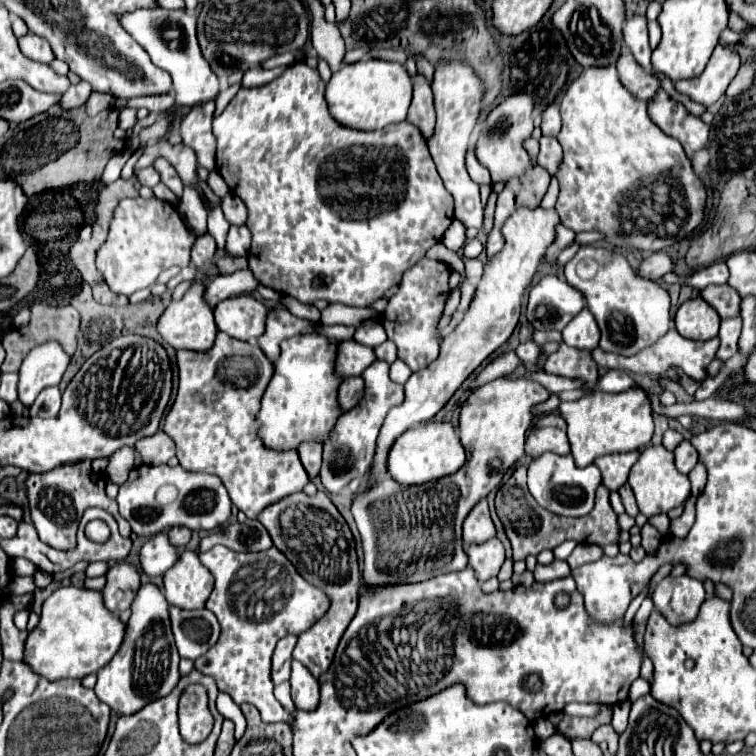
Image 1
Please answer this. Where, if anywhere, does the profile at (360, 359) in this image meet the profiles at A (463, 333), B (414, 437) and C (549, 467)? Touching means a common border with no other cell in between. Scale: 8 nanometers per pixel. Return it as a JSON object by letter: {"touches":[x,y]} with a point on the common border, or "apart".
{"A":"apart","B":"apart","C":"apart"}

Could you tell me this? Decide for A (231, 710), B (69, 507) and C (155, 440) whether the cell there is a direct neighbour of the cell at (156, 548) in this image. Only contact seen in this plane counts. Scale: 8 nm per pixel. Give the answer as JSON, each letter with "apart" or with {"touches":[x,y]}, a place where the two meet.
{"A":"apart","B":"apart","C":"apart"}

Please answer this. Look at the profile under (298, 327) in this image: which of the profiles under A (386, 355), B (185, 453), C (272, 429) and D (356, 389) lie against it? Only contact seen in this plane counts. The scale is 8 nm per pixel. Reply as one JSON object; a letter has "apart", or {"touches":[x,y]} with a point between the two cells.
{"A":"apart","B":{"touches":[263,352]},"C":{"touches":[303,334]},"D":"apart"}

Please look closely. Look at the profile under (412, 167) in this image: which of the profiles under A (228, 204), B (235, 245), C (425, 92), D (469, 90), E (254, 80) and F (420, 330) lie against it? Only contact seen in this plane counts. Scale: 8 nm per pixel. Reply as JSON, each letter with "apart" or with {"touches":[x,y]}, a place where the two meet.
{"A":{"touches":[243,204]},"B":{"touches":[250,238]},"C":{"touches":[418,130]},"D":{"touches":[435,166]},"E":{"touches":[266,82]},"F":{"touches":[410,268]}}

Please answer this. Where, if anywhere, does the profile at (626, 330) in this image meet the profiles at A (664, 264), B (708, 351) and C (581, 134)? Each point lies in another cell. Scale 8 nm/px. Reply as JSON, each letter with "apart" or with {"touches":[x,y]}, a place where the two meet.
{"A":{"touches":[644,278]},"B":{"touches":[636,352]},"C":{"touches":[612,248]}}

